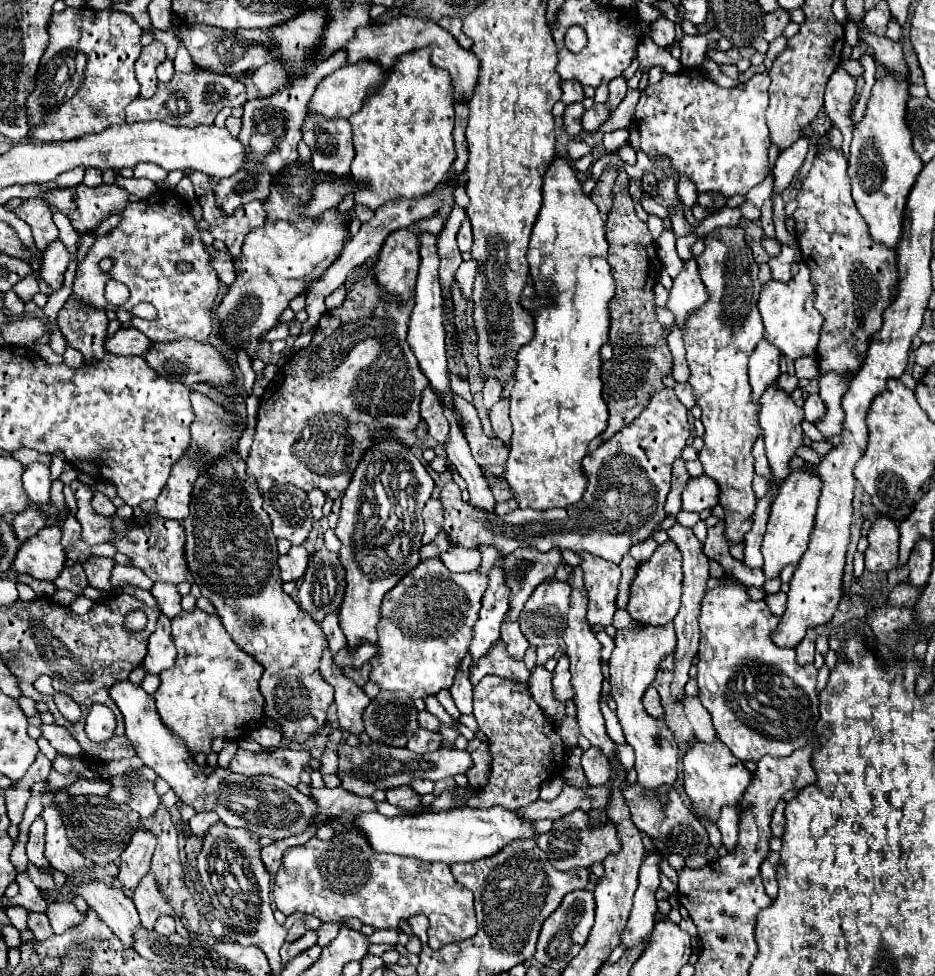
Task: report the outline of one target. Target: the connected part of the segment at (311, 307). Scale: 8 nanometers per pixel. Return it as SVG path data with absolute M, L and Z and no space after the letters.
M444 181L444 183L440 183L440 187L438 187L436 191L432 191L432 195L426 195L424 199L400 199L400 203L386 203L384 207L380 207L380 209L374 213L374 217L372 217L368 223L364 223L364 225L360 227L360 231L358 231L356 235L352 235L352 237L346 241L346 245L344 245L340 257L324 271L324 275L322 275L320 279L314 279L314 281L306 287L304 297L306 297L306 311L308 311L308 315L310 315L308 321L306 321L306 325L308 325L308 327L316 327L318 319L326 313L324 299L326 299L332 291L336 291L338 287L342 287L344 281L346 281L346 277L348 277L356 267L360 267L360 265L362 265L364 261L368 261L368 259L378 257L378 251L380 251L384 239L390 235L390 231L396 231L396 229L402 229L402 227L410 227L412 223L416 223L416 221L420 221L420 219L426 219L426 217L432 217L440 207L450 207L452 203L454 203L454 187L448 187L448 181Z

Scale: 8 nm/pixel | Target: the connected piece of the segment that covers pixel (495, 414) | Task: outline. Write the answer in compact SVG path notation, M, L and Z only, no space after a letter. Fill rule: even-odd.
M498 401L492 411L490 411L490 421L494 429L494 437L500 439L506 447L510 445L510 435L512 435L512 423L508 419L508 403Z

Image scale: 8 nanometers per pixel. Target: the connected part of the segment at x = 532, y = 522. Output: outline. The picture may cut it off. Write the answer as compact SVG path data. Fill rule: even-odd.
M662 389L650 399L642 415L582 459L584 473L588 475L584 501L564 509L516 509L510 515L498 517L498 513L474 511L474 505L464 501L458 485L450 481L440 495L445 508L442 528L454 547L476 549L492 545L504 555L522 547L536 551L570 549L574 553L588 551L612 563L620 563L632 545L650 539L654 529L664 521L672 463L680 457L688 435L688 409L678 401L674 389Z

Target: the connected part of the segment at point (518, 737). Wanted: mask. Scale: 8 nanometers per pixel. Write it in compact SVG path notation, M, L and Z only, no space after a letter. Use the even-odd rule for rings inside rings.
M486 675L474 687L474 717L480 731L488 737L492 767L488 785L470 797L468 805L482 809L498 805L514 811L536 801L540 785L560 773L564 747L554 725L546 721L544 711L532 701L530 691L520 687L520 683L508 683L498 675Z

